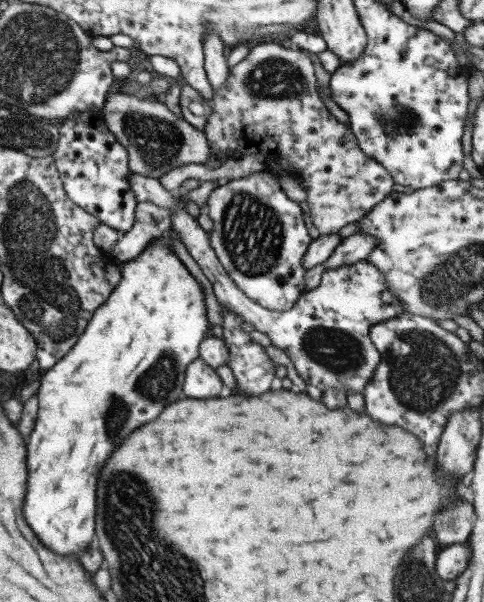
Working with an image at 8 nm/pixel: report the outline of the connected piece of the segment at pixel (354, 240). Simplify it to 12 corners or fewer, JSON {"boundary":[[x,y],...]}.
{"boundary":[[356,232],[338,243],[324,271],[353,264],[376,249],[379,239]]}

